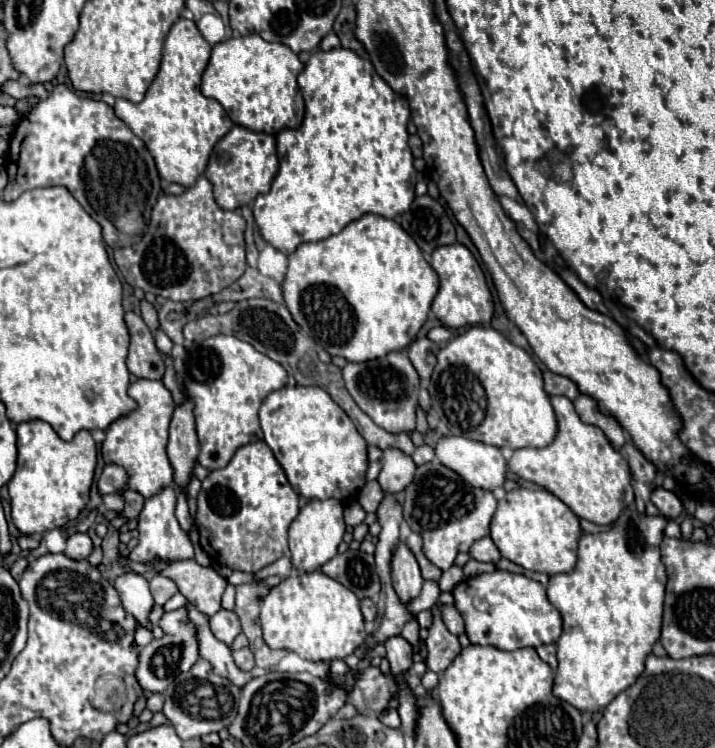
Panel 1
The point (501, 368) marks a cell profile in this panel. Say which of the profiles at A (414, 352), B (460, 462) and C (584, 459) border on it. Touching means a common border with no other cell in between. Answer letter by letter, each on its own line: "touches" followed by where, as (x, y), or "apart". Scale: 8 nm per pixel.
A: touches (434, 364)
B: touches (475, 440)
C: touches (554, 436)

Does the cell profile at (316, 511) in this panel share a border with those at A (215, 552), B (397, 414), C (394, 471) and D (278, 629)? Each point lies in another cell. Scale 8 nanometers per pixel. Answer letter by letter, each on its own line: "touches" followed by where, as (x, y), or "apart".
A: touches (289, 526)
B: apart
C: apart
D: touches (307, 571)

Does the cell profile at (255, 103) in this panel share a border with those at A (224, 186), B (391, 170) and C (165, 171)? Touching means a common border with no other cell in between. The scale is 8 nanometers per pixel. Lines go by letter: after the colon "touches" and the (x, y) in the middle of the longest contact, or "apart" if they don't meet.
A: touches (254, 130)
B: touches (303, 100)
C: touches (210, 96)

